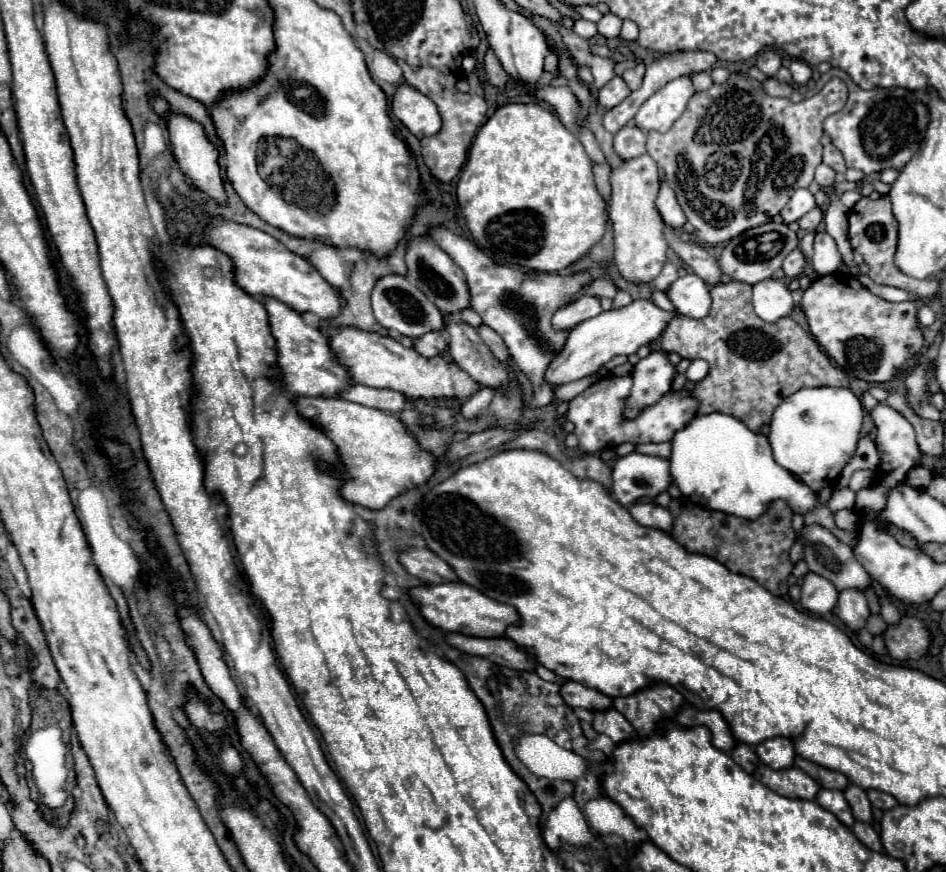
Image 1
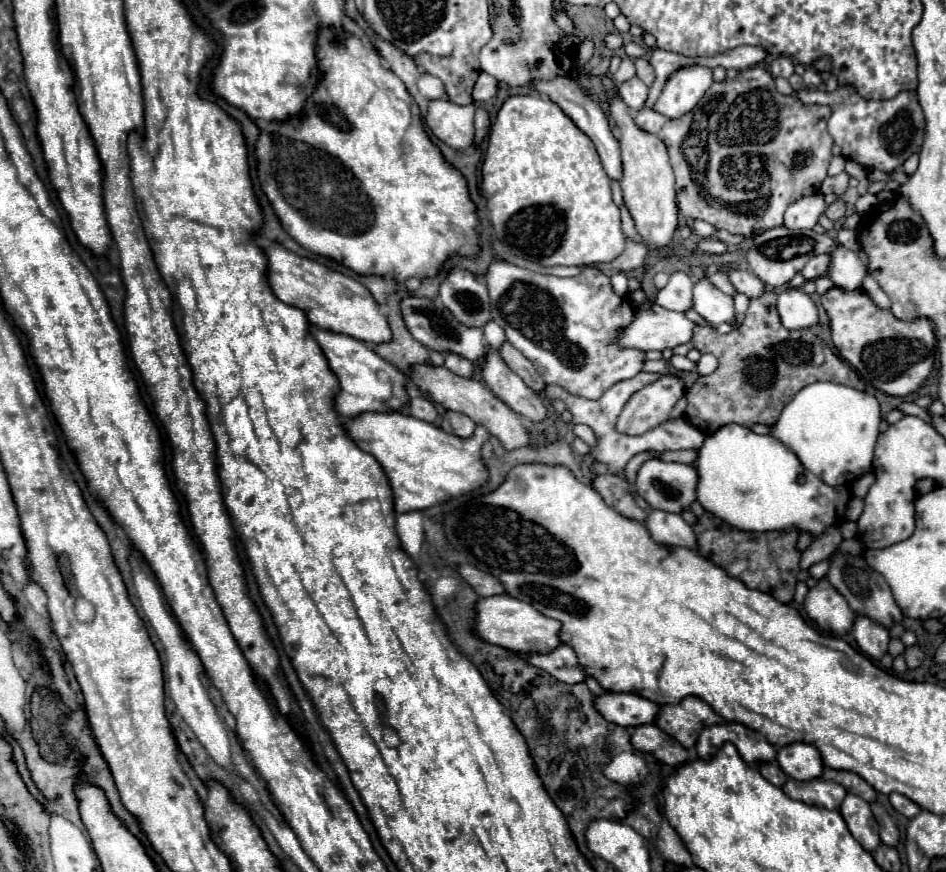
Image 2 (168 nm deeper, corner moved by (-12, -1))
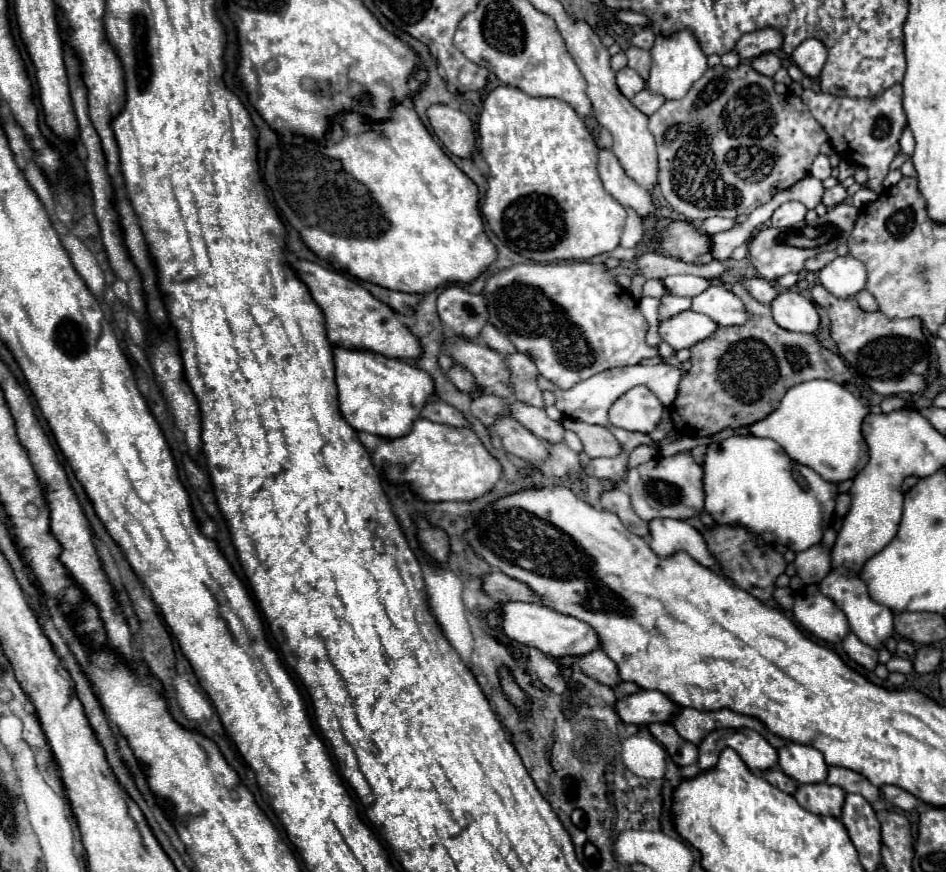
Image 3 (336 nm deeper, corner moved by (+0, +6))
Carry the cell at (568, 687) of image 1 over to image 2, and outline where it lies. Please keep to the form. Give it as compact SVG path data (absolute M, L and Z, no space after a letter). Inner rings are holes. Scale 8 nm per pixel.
M607 693L597 697L599 713L621 727L639 727L647 723L655 723L659 715L659 705L633 693Z

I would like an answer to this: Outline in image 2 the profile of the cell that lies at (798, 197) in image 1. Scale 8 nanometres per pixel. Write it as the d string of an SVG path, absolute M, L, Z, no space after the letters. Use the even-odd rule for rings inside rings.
M821 193L801 197L793 205L789 205L785 213L785 227L789 229L813 229L819 215L825 211L825 201Z

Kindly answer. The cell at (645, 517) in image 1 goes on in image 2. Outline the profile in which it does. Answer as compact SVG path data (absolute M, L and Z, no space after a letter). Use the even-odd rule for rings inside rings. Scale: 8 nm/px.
M651 511L645 521L645 527L651 533L653 541L663 547L697 549L697 537L693 533L693 527L687 525L681 515Z

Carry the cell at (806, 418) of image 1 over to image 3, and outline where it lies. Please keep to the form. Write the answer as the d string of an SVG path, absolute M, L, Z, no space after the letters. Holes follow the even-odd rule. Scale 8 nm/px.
M809 380L787 390L779 408L749 426L751 434L773 438L799 464L809 466L827 482L855 478L867 464L869 452L861 436L861 422L869 414L869 402L855 398L849 390L833 380Z

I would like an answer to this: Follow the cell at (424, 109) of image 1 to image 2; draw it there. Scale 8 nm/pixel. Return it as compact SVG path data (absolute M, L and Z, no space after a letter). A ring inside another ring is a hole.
M435 99L429 103L425 115L427 127L437 139L447 143L453 149L467 149L473 145L475 127L473 127L473 105L455 105L447 99Z

